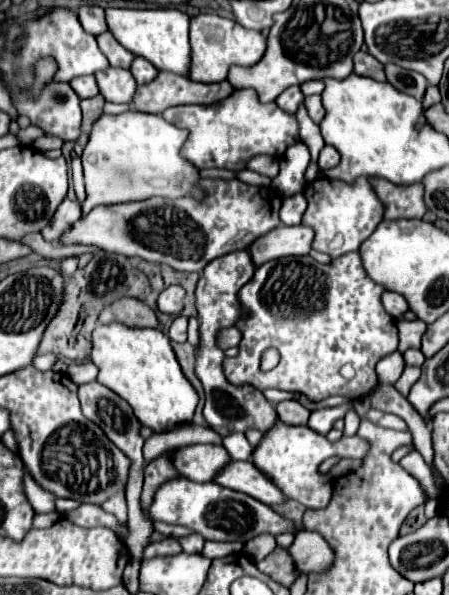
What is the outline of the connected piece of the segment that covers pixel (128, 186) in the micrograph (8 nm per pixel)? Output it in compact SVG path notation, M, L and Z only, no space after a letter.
M135 109L121 115L101 115L93 125L89 143L81 155L87 191L83 213L89 213L95 205L143 201L155 195L171 199L205 199L207 193L199 187L199 169L181 155L187 135L187 129L167 123L161 115L149 115Z

